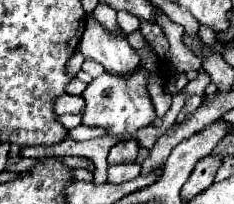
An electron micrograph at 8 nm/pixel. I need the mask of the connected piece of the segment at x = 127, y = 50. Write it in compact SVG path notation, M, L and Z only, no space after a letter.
M96 18L86 20L86 32L78 50L86 60L96 60L114 74L128 74L128 70L134 70L140 60L122 30L110 32Z

